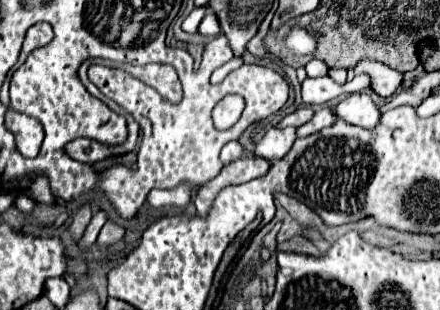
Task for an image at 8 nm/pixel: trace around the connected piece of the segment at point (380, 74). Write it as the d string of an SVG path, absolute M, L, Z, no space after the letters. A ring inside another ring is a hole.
M362 59L362 61L354 67L354 73L356 73L356 75L360 75L360 73L368 75L368 77L370 77L370 87L372 87L372 91L374 91L378 97L382 97L382 99L390 97L390 95L400 87L400 83L402 83L402 73L386 67L384 63L372 61L372 59Z

